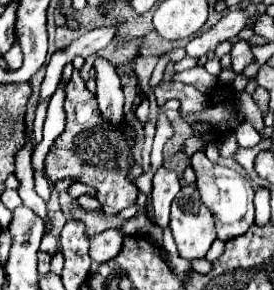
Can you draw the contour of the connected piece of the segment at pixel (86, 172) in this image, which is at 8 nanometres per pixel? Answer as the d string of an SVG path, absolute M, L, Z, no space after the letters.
M73 77L67 85L65 115L67 115L65 131L57 137L55 145L49 149L45 159L47 175L51 177L51 181L75 177L77 181L95 187L97 199L103 203L103 211L107 215L121 213L125 207L137 201L137 187L127 181L127 171L133 165L131 129L129 127L115 129L103 121L97 107L97 99L85 87L85 81L81 77Z

